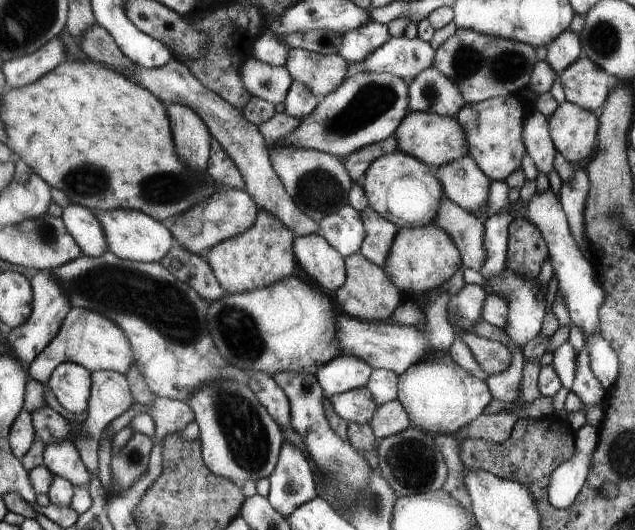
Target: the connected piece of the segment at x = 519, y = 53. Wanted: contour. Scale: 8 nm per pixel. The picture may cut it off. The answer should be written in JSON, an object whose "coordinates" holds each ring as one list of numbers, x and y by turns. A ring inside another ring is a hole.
{"coordinates":[[458,28,437,48,434,66,459,85,466,103,477,103,497,96,521,93,526,89,531,73,539,61,535,50,530,44,518,40,483,35,471,28]]}

